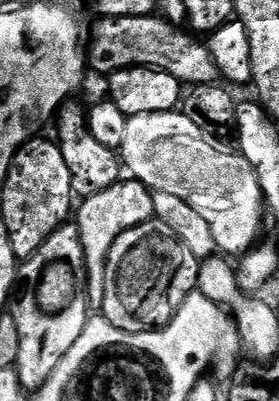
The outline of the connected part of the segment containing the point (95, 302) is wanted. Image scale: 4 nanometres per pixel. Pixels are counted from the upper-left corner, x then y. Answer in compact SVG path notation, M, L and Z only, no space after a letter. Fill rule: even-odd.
M120 180L117 184L105 188L105 192L97 192L78 203L73 222L79 227L81 248L85 248L87 305L92 311L102 311L105 300L106 261L109 260L109 252L112 251L113 244L117 243L117 238L127 230L137 228L154 218L153 191L134 180Z

